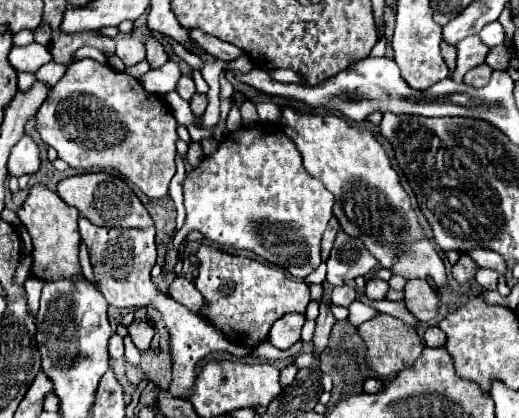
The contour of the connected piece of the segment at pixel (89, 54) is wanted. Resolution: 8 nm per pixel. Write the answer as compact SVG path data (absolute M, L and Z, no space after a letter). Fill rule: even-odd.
M82 47L78 49L74 53L72 61L76 62L84 58L92 58L98 62L101 62L102 64L108 65L107 57L95 47Z

